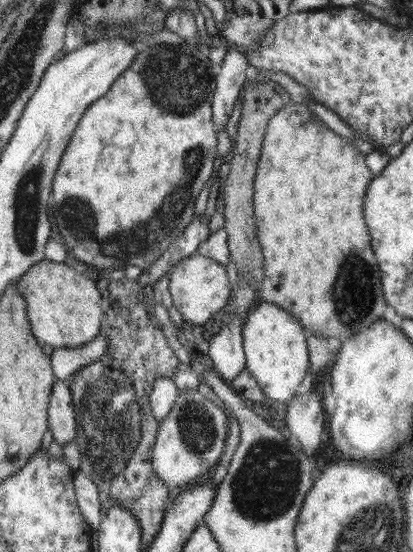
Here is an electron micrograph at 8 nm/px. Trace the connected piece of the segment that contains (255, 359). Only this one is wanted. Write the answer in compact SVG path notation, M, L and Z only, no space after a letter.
M261 302L246 317L242 327L242 338L244 338L242 347L246 358L246 368L258 380L264 395L270 399L288 403L296 395L304 377L308 375L310 354L306 344L307 336L308 331L298 318L272 303Z

